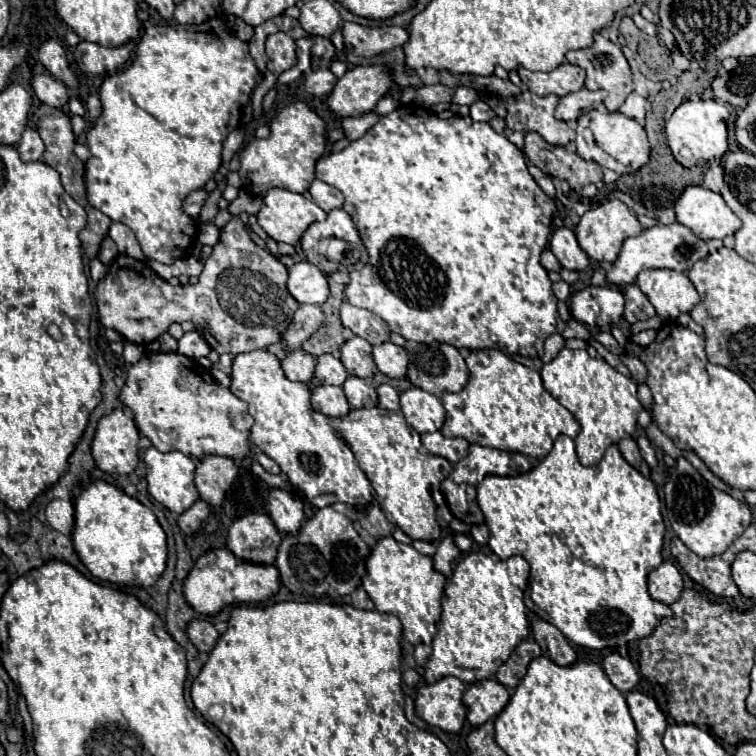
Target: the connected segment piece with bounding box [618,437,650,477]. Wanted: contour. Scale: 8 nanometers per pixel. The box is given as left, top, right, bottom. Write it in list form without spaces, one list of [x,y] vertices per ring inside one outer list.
[[[634,437],[622,439],[622,441],[618,443],[618,449],[620,449],[620,453],[624,455],[624,459],[626,459],[632,467],[636,467],[644,477],[650,477],[650,467],[648,467],[648,463],[642,459],[640,449],[638,449]]]

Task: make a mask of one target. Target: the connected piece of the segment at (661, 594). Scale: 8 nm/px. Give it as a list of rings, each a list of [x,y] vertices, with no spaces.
[[[664,561],[656,571],[648,577],[648,591],[654,599],[664,603],[674,603],[682,593],[684,581],[680,575],[680,569],[672,561]]]

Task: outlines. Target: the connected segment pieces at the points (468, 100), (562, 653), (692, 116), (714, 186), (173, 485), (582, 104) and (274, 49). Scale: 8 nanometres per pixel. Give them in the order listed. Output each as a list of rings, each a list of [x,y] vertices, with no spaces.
[[[458,87],[456,95],[454,95],[454,103],[458,105],[472,105],[474,101],[478,101],[478,93],[470,87]]]
[[[530,613],[530,625],[532,625],[532,635],[534,635],[536,643],[540,643],[544,655],[548,655],[554,663],[558,663],[562,667],[576,663],[576,659],[578,659],[576,651],[572,649],[568,639],[556,627],[552,627],[544,619],[538,619],[532,613]]]
[[[692,97],[684,101],[672,117],[666,121],[666,137],[668,145],[676,157],[676,161],[684,167],[694,167],[698,161],[708,161],[714,157],[722,157],[728,151],[728,137],[726,137],[726,119],[728,109],[714,101],[714,99],[700,99]]]
[[[710,165],[710,169],[704,175],[704,187],[712,189],[712,191],[720,191],[724,185],[724,169],[722,165]]]
[[[148,447],[144,453],[144,461],[148,467],[146,481],[148,481],[148,491],[150,495],[162,503],[166,509],[172,513],[184,513],[200,495],[194,485],[194,461],[180,453],[180,451],[170,451],[170,453],[160,453],[156,447]]]
[[[582,87],[580,91],[574,91],[560,99],[556,107],[556,119],[574,123],[580,115],[596,109],[602,101],[604,101],[604,91],[590,91]]]
[[[286,33],[268,35],[266,39],[266,55],[268,56],[268,62],[266,73],[264,73],[264,81],[254,91],[254,103],[256,103],[256,107],[260,107],[258,105],[260,103],[260,97],[264,97],[266,91],[276,85],[278,75],[282,71],[290,69],[296,63],[296,43]]]

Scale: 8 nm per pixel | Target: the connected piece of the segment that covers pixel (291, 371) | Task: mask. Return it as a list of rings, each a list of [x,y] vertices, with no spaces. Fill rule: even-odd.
[[[298,347],[282,361],[282,369],[290,381],[304,381],[306,383],[316,371],[316,357],[310,355],[308,351],[304,351],[302,347]]]

